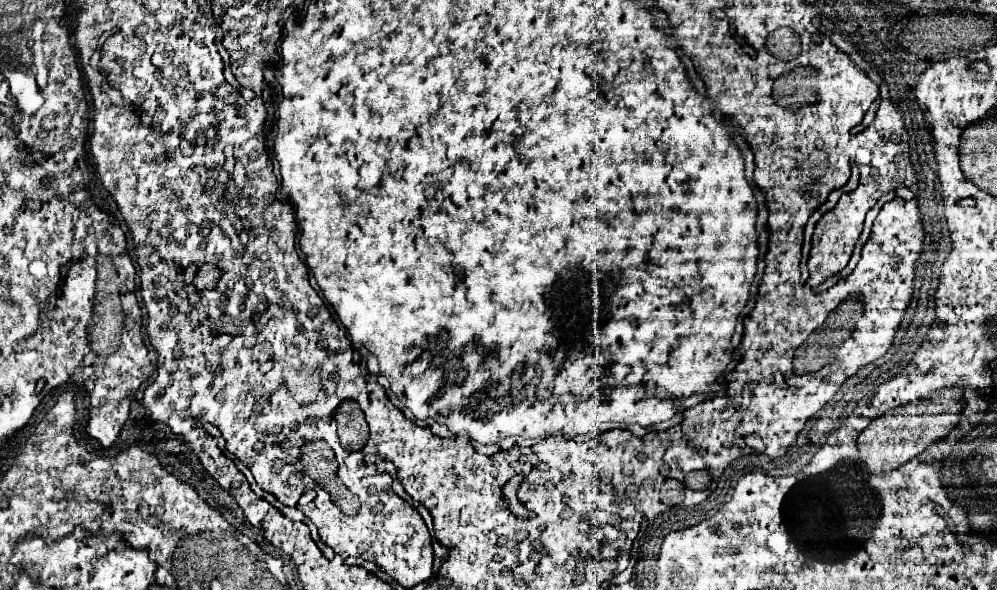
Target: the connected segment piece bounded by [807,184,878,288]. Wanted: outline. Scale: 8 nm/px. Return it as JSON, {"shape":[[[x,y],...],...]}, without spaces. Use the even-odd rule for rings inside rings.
{"shape":[[[859,188],[855,192],[849,192],[849,194],[843,194],[837,202],[835,208],[831,208],[829,212],[825,212],[821,216],[821,220],[817,222],[815,226],[815,232],[813,232],[813,248],[811,248],[810,256],[807,261],[809,278],[807,284],[815,288],[825,280],[829,280],[831,276],[839,274],[849,258],[851,258],[851,252],[853,252],[853,246],[857,244],[859,236],[861,236],[861,230],[863,230],[863,222],[865,222],[865,214],[869,212],[869,208],[872,208],[878,200],[873,200],[865,188]]]}

